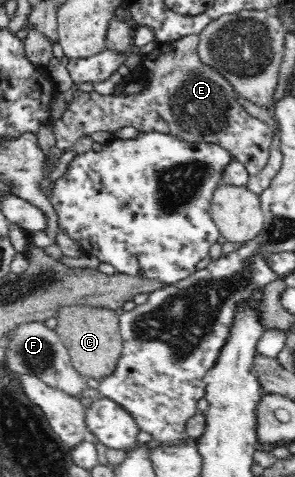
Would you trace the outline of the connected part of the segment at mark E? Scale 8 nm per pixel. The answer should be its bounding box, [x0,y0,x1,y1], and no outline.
[52,35,274,176]

